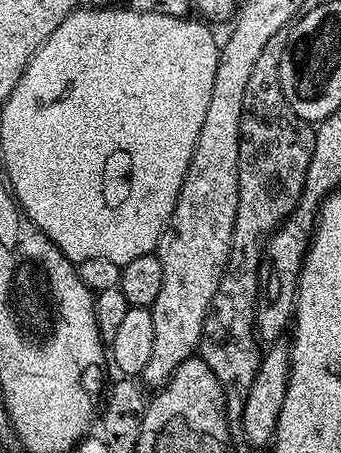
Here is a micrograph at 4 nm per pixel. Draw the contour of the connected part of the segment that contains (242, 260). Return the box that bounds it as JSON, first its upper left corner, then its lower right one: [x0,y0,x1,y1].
[198,35,316,420]

